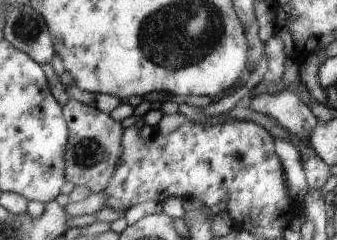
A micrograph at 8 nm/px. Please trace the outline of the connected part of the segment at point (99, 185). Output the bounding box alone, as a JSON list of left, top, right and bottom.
[64,99,123,193]

